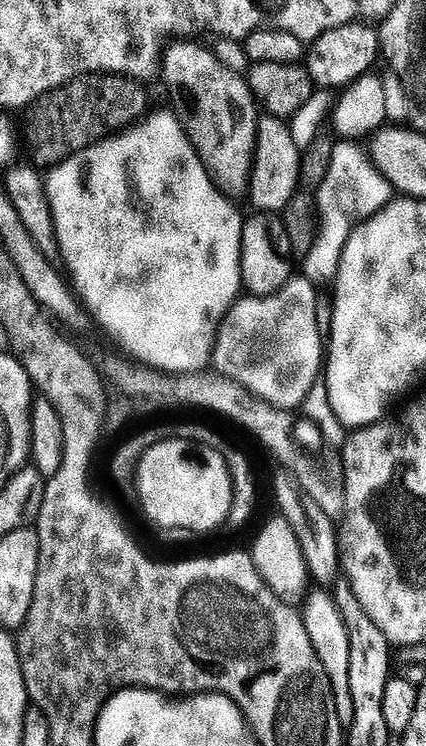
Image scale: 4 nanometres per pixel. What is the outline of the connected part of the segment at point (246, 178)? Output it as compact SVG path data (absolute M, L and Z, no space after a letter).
M176 42L162 56L162 81L172 95L171 107L188 136L193 153L205 152L198 163L217 191L232 202L249 195L253 156L256 150L258 105L243 75L227 68L200 42Z

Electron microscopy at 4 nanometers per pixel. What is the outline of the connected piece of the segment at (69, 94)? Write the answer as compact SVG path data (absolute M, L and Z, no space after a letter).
M79 76L78 78L74 78L70 82L66 82L62 86L58 86L54 90L50 90L45 96L40 96L36 99L35 102L31 104L31 106L27 109L26 115L28 117L24 120L24 136L22 132L22 140L28 143L28 156L33 165L37 169L40 170L51 170L56 167L56 165L61 164L63 160L69 160L74 154L78 154L82 150L86 150L91 146L91 144L95 144L111 134L117 133L119 130L126 128L128 125L135 123L142 115L144 111L148 109L148 92L141 83L138 83L135 80L128 80L125 76Z

